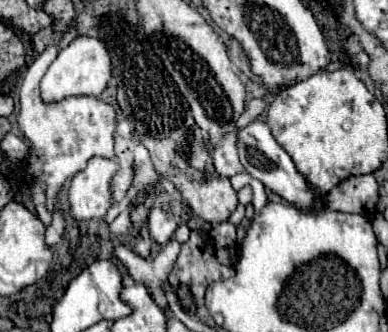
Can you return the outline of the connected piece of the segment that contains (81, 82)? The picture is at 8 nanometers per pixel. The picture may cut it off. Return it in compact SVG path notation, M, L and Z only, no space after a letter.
M79 35L69 43L69 47L59 51L57 59L51 63L45 77L41 79L41 101L57 103L57 101L61 101L65 97L73 97L73 95L99 97L105 91L109 79L111 79L111 61L109 61L105 43L97 37Z

